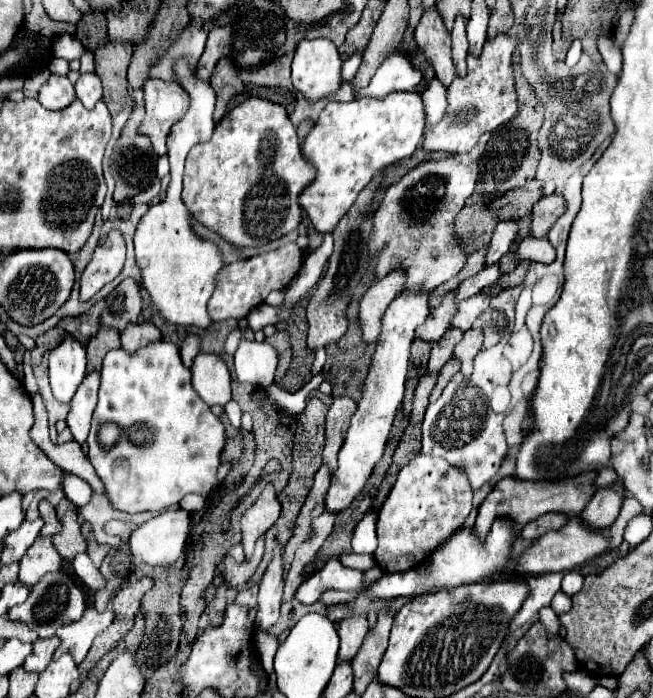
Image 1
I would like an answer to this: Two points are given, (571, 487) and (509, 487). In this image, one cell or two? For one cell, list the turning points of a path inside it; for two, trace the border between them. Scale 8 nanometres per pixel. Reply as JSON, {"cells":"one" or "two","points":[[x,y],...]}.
{"cells":"one","points":[[532,496]]}

